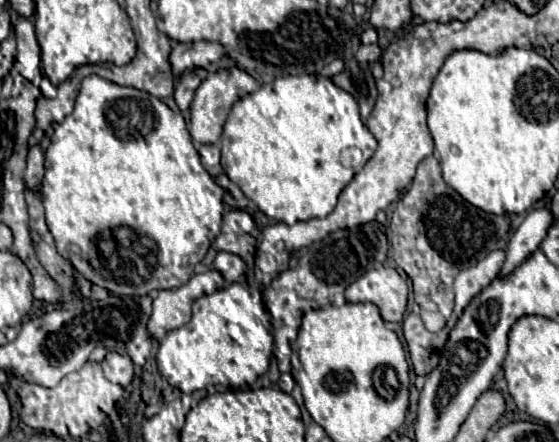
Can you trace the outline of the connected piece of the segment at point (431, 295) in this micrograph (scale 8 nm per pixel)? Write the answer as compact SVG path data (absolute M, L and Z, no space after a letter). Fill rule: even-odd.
M431 155L419 163L413 185L393 211L391 245L395 263L413 281L415 301L421 307L421 321L429 331L441 331L453 311L455 275L475 265L491 251L505 249L509 243L509 225L509 215L485 213L451 189L441 177L437 157Z

